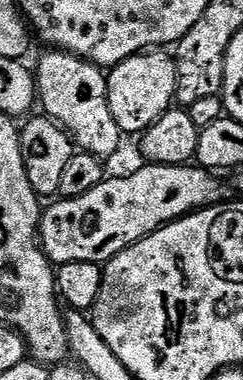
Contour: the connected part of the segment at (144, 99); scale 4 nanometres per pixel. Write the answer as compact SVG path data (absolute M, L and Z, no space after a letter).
M149 50L130 56L109 69L106 77L108 90L108 110L116 118L116 126L124 134L141 134L156 122L175 103L176 59L166 50Z

